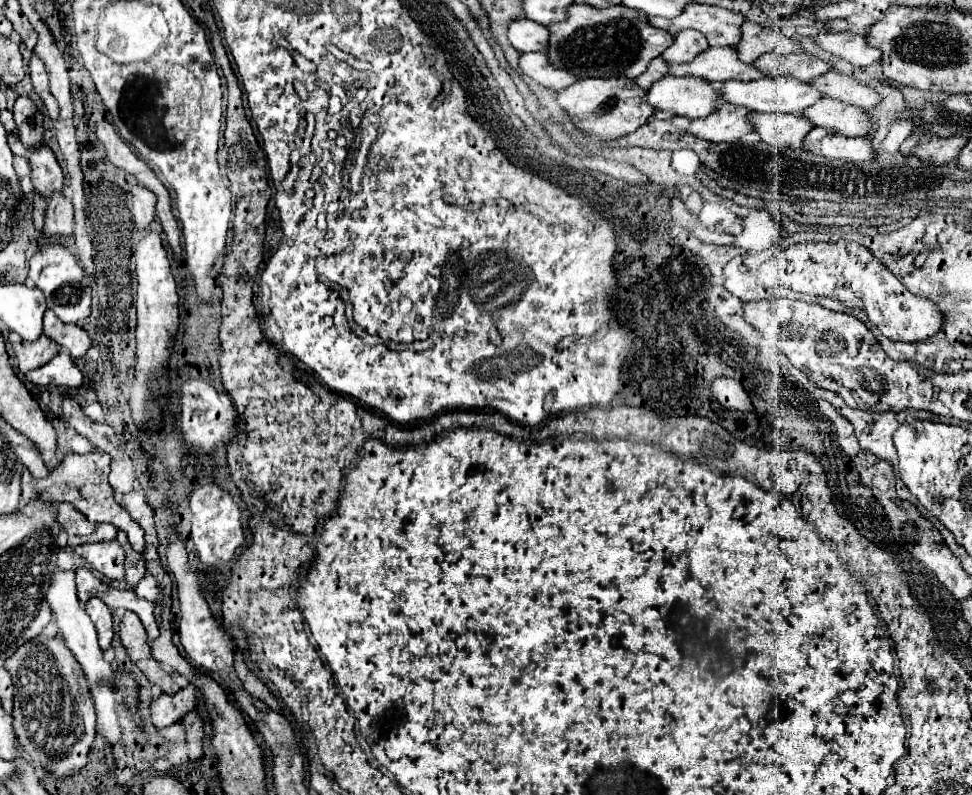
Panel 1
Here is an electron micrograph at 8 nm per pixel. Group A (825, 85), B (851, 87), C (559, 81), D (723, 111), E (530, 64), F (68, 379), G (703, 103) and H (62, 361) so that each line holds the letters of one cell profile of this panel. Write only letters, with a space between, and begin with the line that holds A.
A B
C E
D
F H
G

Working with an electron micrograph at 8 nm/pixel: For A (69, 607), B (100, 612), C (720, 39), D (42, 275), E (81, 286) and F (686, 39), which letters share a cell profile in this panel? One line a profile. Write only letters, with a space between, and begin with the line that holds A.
A
B
C
D E
F

